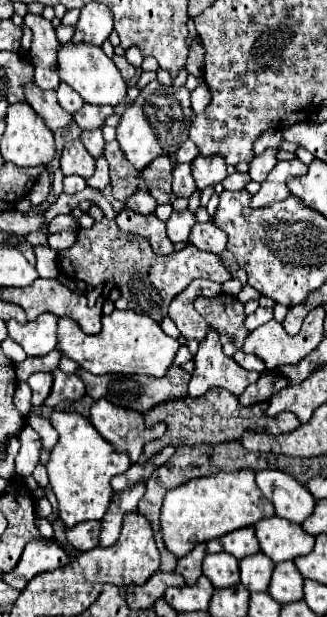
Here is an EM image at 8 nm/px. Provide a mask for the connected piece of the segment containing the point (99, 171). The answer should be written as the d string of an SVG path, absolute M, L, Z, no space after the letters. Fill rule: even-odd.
M99 157L95 161L95 175L87 181L87 187L103 191L109 185L109 167L107 167L107 159Z

